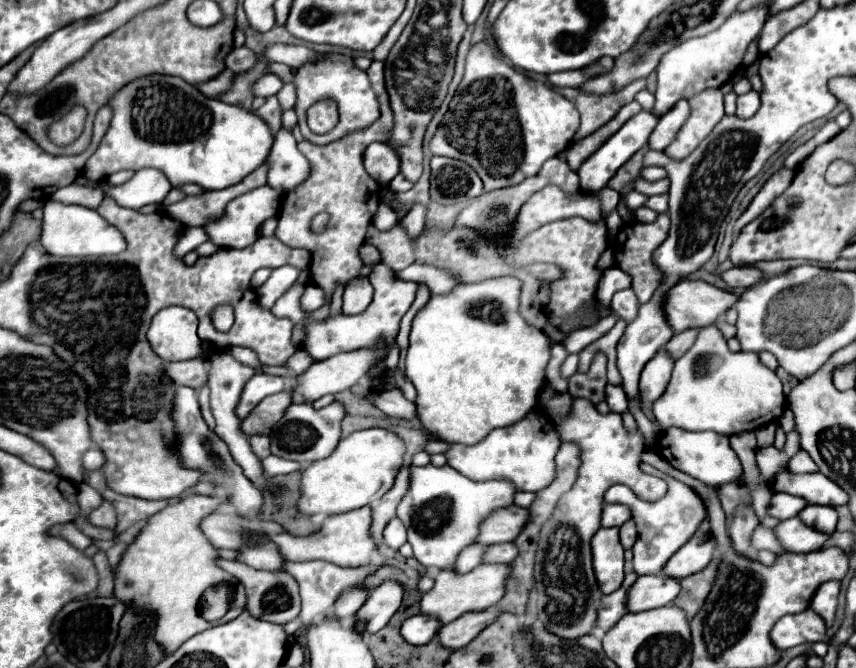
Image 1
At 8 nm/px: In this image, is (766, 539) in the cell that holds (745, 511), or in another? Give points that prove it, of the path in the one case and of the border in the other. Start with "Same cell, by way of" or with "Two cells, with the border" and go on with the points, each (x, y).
Two cells, with the border (757, 551), (751, 545), (751, 539), (753, 533), (755, 532), (755, 529), (759, 525)

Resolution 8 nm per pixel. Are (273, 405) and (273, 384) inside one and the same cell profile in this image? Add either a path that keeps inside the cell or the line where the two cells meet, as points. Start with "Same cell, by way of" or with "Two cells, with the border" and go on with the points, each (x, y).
Two cells, with the border (243, 419), (246, 419), (250, 412), (264, 398), (287, 389)

